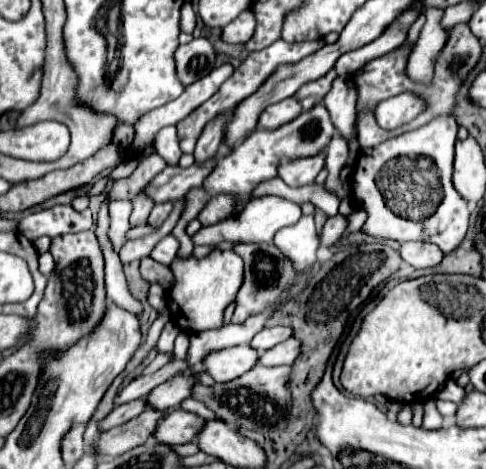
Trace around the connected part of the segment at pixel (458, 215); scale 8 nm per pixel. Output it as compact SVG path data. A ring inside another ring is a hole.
M442 114L430 120L426 126L416 128L412 132L406 132L398 138L386 140L374 148L362 148L358 154L358 160L354 164L350 182L352 182L352 196L356 208L362 208L368 212L368 218L362 226L362 232L366 232L372 238L382 240L420 240L420 242L432 242L442 252L452 252L466 236L468 230L468 202L456 192L452 184L452 160L454 160L454 142L456 142L458 124L452 116ZM430 204L438 204L430 216L408 216L412 210L428 210Z

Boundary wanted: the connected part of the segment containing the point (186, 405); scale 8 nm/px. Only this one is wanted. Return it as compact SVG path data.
M188 398L180 404L183 410L195 413L205 420L216 420L216 414L212 412L203 402L194 398Z

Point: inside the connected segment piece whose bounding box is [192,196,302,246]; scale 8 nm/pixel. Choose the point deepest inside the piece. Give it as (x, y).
(261, 218)

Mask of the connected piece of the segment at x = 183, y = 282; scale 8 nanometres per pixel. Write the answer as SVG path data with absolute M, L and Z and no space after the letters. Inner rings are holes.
M214 250L208 256L196 260L194 256L172 262L172 272L176 276L176 286L168 294L168 310L170 318L184 332L204 332L224 326L224 310L230 302L234 302L242 280L244 280L244 262L232 250Z

